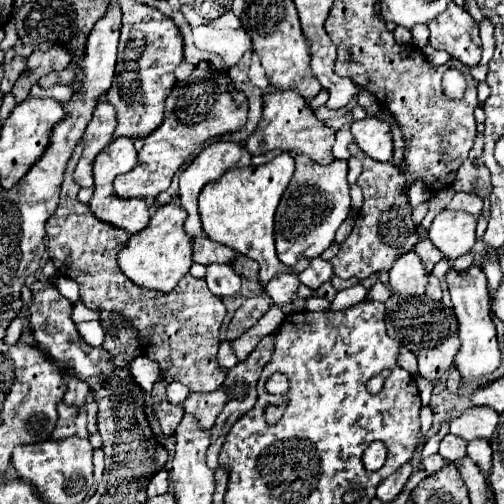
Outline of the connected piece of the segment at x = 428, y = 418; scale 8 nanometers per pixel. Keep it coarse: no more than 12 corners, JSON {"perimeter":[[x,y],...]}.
{"perimeter":[[429,406],[420,410],[420,440],[424,443],[433,423],[433,412]]}

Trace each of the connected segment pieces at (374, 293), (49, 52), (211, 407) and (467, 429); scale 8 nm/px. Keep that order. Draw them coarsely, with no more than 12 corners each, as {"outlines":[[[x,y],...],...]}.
{"outlines":[[[376,282],[366,296],[368,300],[386,302],[390,290]],[[60,46],[36,50],[16,80],[16,102],[50,72],[64,70],[72,54]],[[224,390],[190,394],[184,410],[210,430],[226,402]],[[474,406],[450,422],[464,440],[490,440],[496,410]]]}

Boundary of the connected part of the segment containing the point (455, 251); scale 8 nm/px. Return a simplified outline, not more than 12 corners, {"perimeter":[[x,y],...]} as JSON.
{"perimeter":[[440,212],[428,238],[454,260],[476,242],[476,220]]}

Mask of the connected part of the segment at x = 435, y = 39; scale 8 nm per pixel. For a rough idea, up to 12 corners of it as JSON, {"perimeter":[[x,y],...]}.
{"perimeter":[[450,2],[428,24],[432,48],[480,62],[478,22]]}

